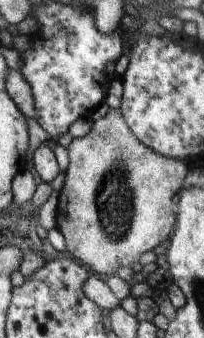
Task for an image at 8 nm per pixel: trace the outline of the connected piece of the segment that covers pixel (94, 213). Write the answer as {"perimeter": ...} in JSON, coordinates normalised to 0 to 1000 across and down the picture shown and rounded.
{"perimeter":[[[588,322],[534,325],[505,349],[456,358],[431,396],[363,405],[328,441],[338,485],[289,568],[270,669],[319,707],[328,743],[480,814],[559,814],[598,787],[657,793],[686,751],[745,746],[853,686],[868,651],[843,592],[902,544],[922,491],[892,473],[784,462],[735,444],[598,349]]]}

